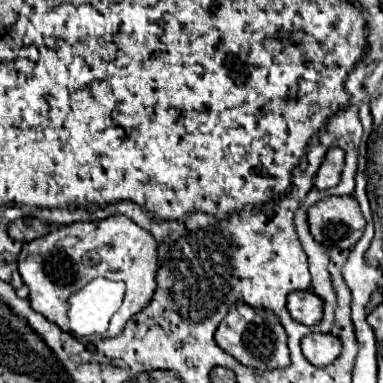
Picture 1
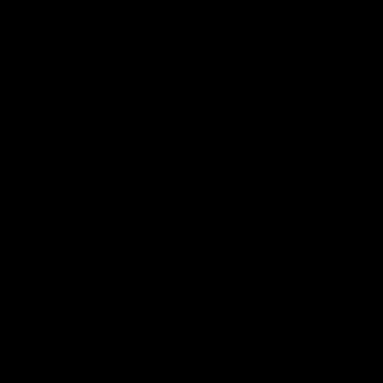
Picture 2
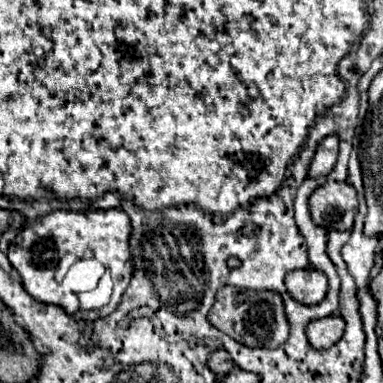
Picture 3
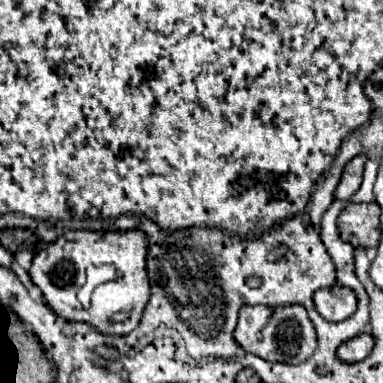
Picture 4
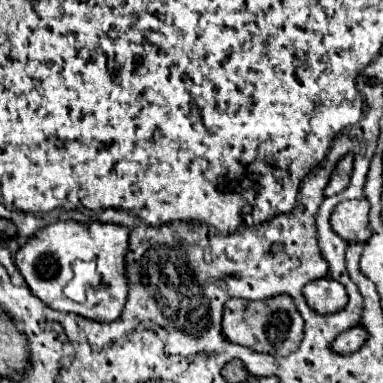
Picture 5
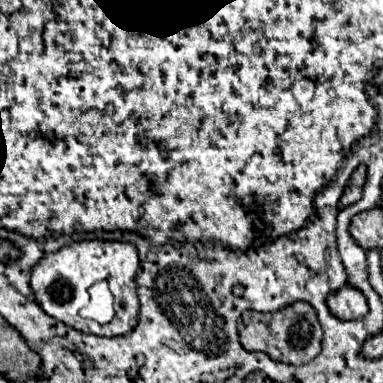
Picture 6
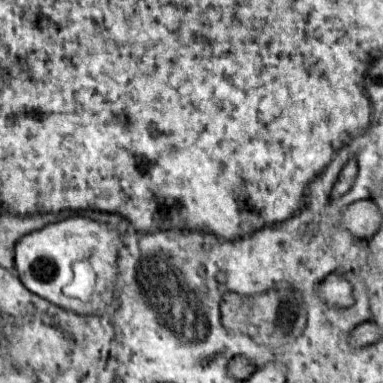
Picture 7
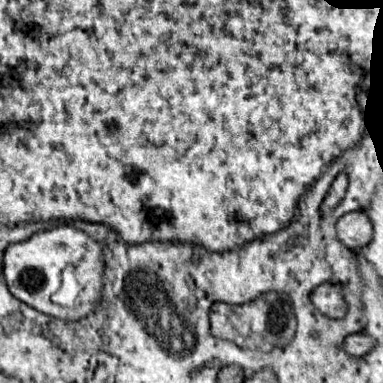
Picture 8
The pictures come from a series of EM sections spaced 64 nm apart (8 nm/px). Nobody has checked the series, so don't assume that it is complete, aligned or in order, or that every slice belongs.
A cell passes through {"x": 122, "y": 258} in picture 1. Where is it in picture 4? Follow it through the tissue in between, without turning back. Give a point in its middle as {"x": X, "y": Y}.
{"x": 60, "y": 271}

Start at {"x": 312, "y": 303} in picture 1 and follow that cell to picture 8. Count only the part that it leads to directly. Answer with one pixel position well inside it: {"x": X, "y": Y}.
{"x": 328, "y": 298}

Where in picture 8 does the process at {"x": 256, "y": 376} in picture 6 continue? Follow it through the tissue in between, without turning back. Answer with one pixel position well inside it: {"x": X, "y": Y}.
{"x": 231, "y": 377}

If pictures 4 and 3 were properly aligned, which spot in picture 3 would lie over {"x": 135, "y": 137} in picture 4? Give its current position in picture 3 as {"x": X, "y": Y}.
{"x": 111, "y": 118}

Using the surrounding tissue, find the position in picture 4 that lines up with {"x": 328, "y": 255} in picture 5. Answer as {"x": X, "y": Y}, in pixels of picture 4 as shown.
{"x": 341, "y": 259}

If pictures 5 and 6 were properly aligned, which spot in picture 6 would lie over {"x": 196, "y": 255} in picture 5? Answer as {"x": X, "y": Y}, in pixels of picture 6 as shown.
{"x": 211, "y": 271}

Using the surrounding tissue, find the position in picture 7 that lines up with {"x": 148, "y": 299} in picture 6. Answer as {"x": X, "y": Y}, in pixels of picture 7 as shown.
{"x": 132, "y": 280}

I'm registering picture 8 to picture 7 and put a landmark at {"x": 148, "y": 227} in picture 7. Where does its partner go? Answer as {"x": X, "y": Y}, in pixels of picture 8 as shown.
{"x": 137, "y": 237}

